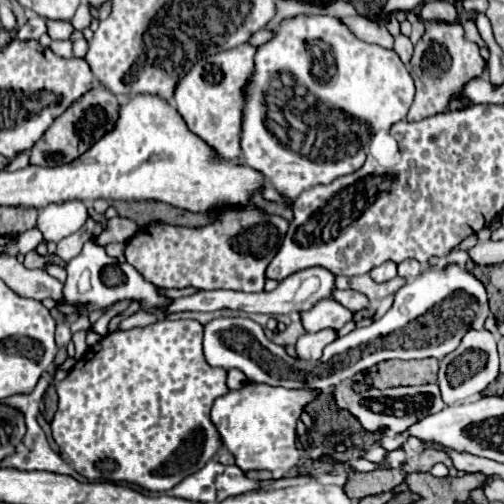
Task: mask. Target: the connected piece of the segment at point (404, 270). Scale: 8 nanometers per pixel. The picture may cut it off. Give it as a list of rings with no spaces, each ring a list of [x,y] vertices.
[[[409,259],[409,261],[399,263],[399,265],[397,265],[397,271],[399,271],[401,277],[405,277],[405,279],[413,279],[413,277],[417,277],[417,275],[421,273],[421,263]]]

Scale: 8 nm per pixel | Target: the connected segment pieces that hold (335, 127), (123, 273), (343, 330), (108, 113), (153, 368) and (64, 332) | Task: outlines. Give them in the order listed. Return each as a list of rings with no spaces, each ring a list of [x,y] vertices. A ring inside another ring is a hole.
[[[295,17],[291,21],[283,21],[277,29],[277,35],[257,49],[255,73],[245,87],[245,95],[247,103],[243,111],[241,135],[245,161],[249,167],[261,171],[277,191],[295,199],[305,189],[331,183],[341,175],[357,171],[365,163],[365,147],[373,133],[379,129],[389,131],[393,123],[405,119],[413,103],[415,85],[409,69],[401,63],[395,51],[375,43],[359,41],[335,17]],[[313,41],[323,41],[331,47],[343,47],[343,69],[337,67],[337,73],[327,81],[321,81],[311,71],[313,53],[309,45]]]
[[[96,223],[93,237],[83,245],[83,251],[67,263],[67,281],[63,283],[63,293],[65,293],[63,301],[43,299],[43,305],[45,305],[47,309],[53,309],[53,307],[57,307],[59,303],[63,303],[63,305],[83,305],[87,311],[95,311],[95,309],[103,311],[103,309],[115,305],[117,301],[137,301],[145,313],[161,313],[161,311],[165,311],[171,299],[165,297],[165,295],[161,295],[157,285],[149,285],[149,281],[145,281],[145,277],[141,277],[141,273],[137,273],[137,269],[133,269],[133,265],[129,265],[127,261],[125,261],[125,263],[119,263],[119,261],[115,259],[115,257],[121,257],[121,255],[123,255],[123,249],[125,249],[123,243],[109,243],[105,249],[103,249],[101,245],[97,245],[95,237],[97,237],[102,230],[101,223]],[[85,269],[89,269],[89,273],[91,273],[91,291],[79,293],[79,291],[77,291],[77,281],[79,281],[79,277],[81,277],[81,273],[83,273]]]
[[[321,299],[313,309],[301,313],[301,319],[303,319],[305,331],[309,333],[331,327],[331,329],[339,329],[339,335],[347,335],[355,329],[355,321],[351,321],[353,313],[335,299]]]
[[[95,85],[89,93],[85,93],[79,101],[75,101],[63,115],[59,115],[53,125],[45,131],[45,135],[31,149],[31,165],[65,165],[81,157],[93,143],[97,143],[105,133],[113,129],[117,123],[119,101],[109,89],[103,85]]]
[[[161,319],[147,327],[109,333],[89,347],[57,385],[59,409],[51,431],[62,458],[89,481],[127,481],[145,491],[169,491],[189,473],[195,473],[213,459],[221,447],[221,435],[209,411],[213,401],[229,389],[225,385],[227,371],[211,367],[205,361],[201,341],[203,325],[199,321]]]
[[[59,323],[59,325],[57,325],[57,331],[55,331],[55,343],[57,343],[57,347],[67,345],[69,341],[71,341],[71,331],[69,331],[69,327],[67,327],[65,323]]]

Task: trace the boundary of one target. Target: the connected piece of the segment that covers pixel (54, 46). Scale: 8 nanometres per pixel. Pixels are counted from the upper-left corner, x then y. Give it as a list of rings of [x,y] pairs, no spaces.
[[[52,40],[49,47],[56,55],[68,58],[68,51],[72,51],[72,42],[70,40]]]

